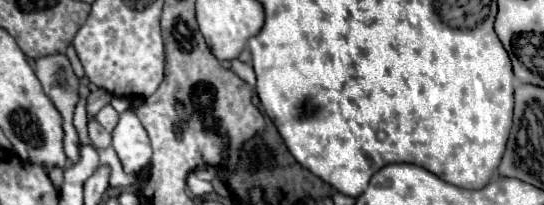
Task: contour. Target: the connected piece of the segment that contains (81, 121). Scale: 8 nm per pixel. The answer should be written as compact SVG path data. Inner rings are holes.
M84 86L79 87L80 100L74 110L73 125L77 131L80 144L90 144L86 111L86 98L88 94L89 91Z

